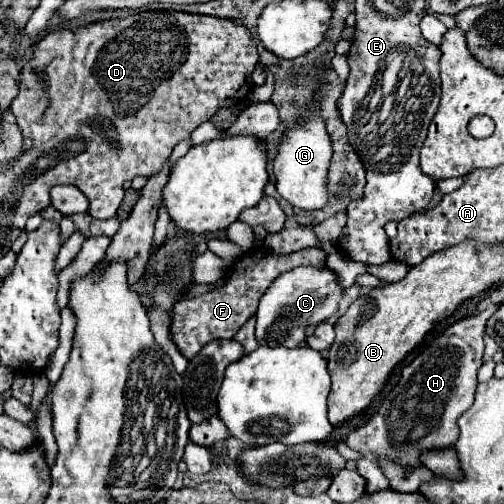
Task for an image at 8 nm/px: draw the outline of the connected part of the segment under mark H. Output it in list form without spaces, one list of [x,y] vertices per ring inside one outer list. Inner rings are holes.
[[[491,304],[487,310],[451,324],[427,350],[403,368],[397,386],[387,394],[369,422],[347,436],[347,446],[361,452],[357,470],[367,480],[367,494],[389,490],[389,482],[377,464],[379,456],[415,468],[423,450],[453,446],[459,436],[457,418],[473,404],[477,372],[483,364],[485,322],[497,308],[498,305]]]

